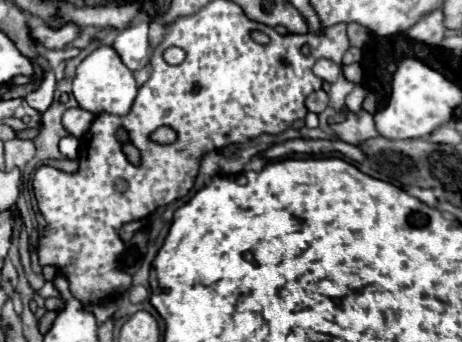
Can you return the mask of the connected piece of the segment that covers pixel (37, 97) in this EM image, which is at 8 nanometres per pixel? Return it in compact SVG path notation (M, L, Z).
M46 70L40 88L34 90L34 92L30 92L24 100L26 100L28 106L34 108L38 114L44 114L44 112L50 108L52 100L54 100L54 86L56 86L56 78L54 78L52 70Z

